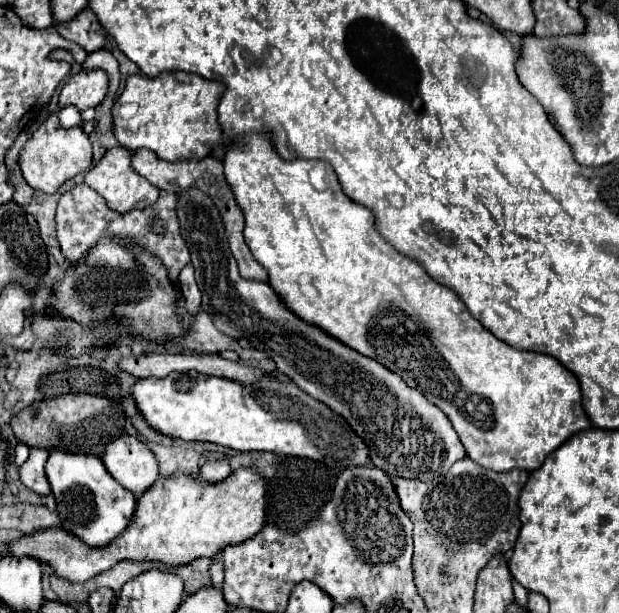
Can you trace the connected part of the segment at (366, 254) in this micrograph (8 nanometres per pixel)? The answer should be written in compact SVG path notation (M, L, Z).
M249 133L229 143L223 157L223 171L237 205L243 215L247 213L243 229L245 241L253 257L265 267L273 291L287 303L285 307L305 323L319 327L357 353L379 361L399 373L407 385L419 389L427 401L443 409L473 461L491 471L519 467L532 474L573 433L576 435L591 427L583 413L575 375L563 369L553 357L519 351L479 325L451 289L429 277L415 259L399 253L377 231L373 211L343 193L329 163L283 161L275 151L271 133Z

